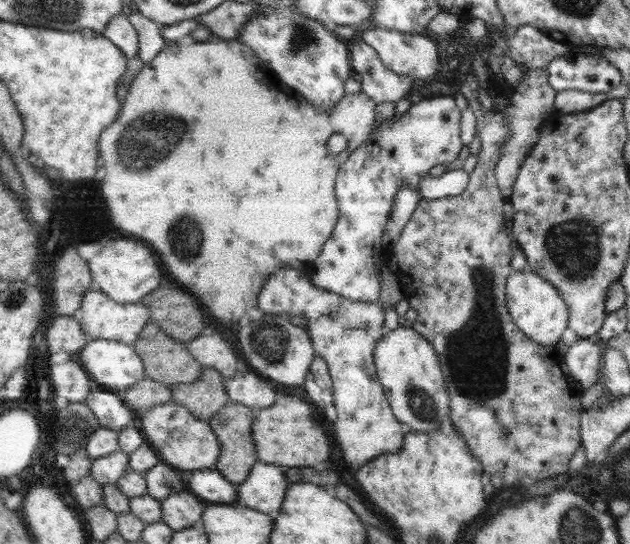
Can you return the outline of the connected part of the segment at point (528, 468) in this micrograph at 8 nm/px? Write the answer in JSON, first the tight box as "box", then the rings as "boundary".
{"box":[392,78,584,488],"boundary":[[[466,78],[460,92],[466,98],[469,107],[473,110],[477,118],[477,134],[480,136],[482,144],[480,144],[480,152],[478,153],[478,162],[476,168],[469,175],[469,181],[464,192],[458,196],[446,197],[436,200],[421,199],[418,208],[412,213],[410,220],[402,229],[401,235],[397,242],[393,245],[392,254],[397,258],[399,267],[397,269],[397,279],[402,283],[405,299],[408,300],[409,308],[414,308],[418,312],[417,319],[411,326],[418,331],[433,347],[438,357],[440,368],[446,381],[448,396],[450,397],[449,408],[451,408],[450,418],[452,425],[459,430],[461,437],[467,441],[469,451],[480,461],[483,472],[489,474],[489,480],[495,488],[502,486],[514,486],[520,484],[526,476],[532,480],[544,480],[544,478],[555,478],[563,480],[564,474],[568,471],[570,459],[574,456],[577,448],[581,446],[581,434],[579,428],[580,417],[584,411],[580,405],[580,397],[584,392],[583,386],[570,374],[569,368],[564,366],[565,350],[560,348],[560,344],[552,346],[544,346],[529,339],[516,325],[508,312],[505,300],[505,286],[507,278],[514,272],[510,266],[511,248],[513,240],[508,238],[508,232],[504,226],[503,208],[507,198],[502,196],[500,187],[497,185],[494,169],[500,162],[502,156],[502,147],[505,145],[506,139],[509,137],[509,124],[507,118],[495,107],[492,107],[488,113],[480,109],[480,104],[476,102],[476,90],[470,84],[470,80]]]}

